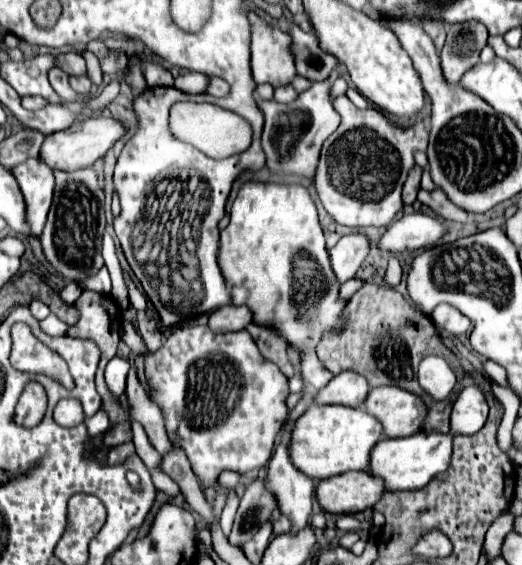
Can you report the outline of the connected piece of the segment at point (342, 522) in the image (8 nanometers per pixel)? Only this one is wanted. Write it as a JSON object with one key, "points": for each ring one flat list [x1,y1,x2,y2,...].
{"points":[[342,515,337,518,336,526,342,531,369,530,371,524,367,521,360,522,352,515]]}

